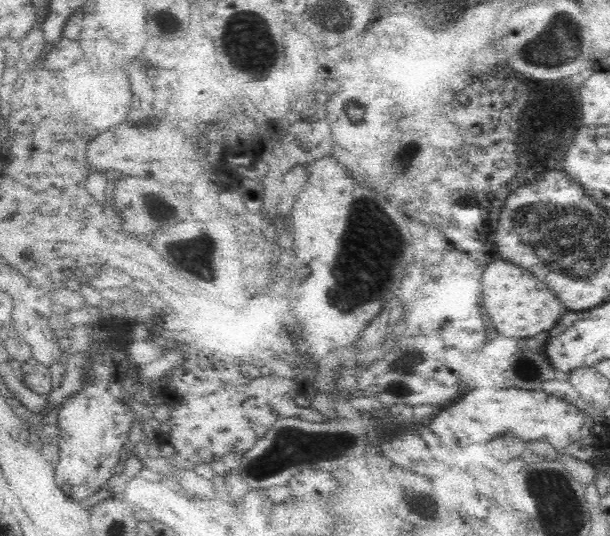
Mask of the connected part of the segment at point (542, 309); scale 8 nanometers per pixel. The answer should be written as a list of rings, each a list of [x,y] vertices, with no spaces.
[[[492,260],[490,264],[484,264],[484,274],[482,274],[482,302],[484,302],[484,310],[490,316],[490,322],[494,324],[494,328],[490,328],[492,334],[504,334],[508,338],[534,338],[545,334],[544,330],[554,328],[556,322],[560,320],[562,312],[562,304],[560,300],[542,284],[538,282],[528,270],[521,266],[512,264],[505,260]]]

